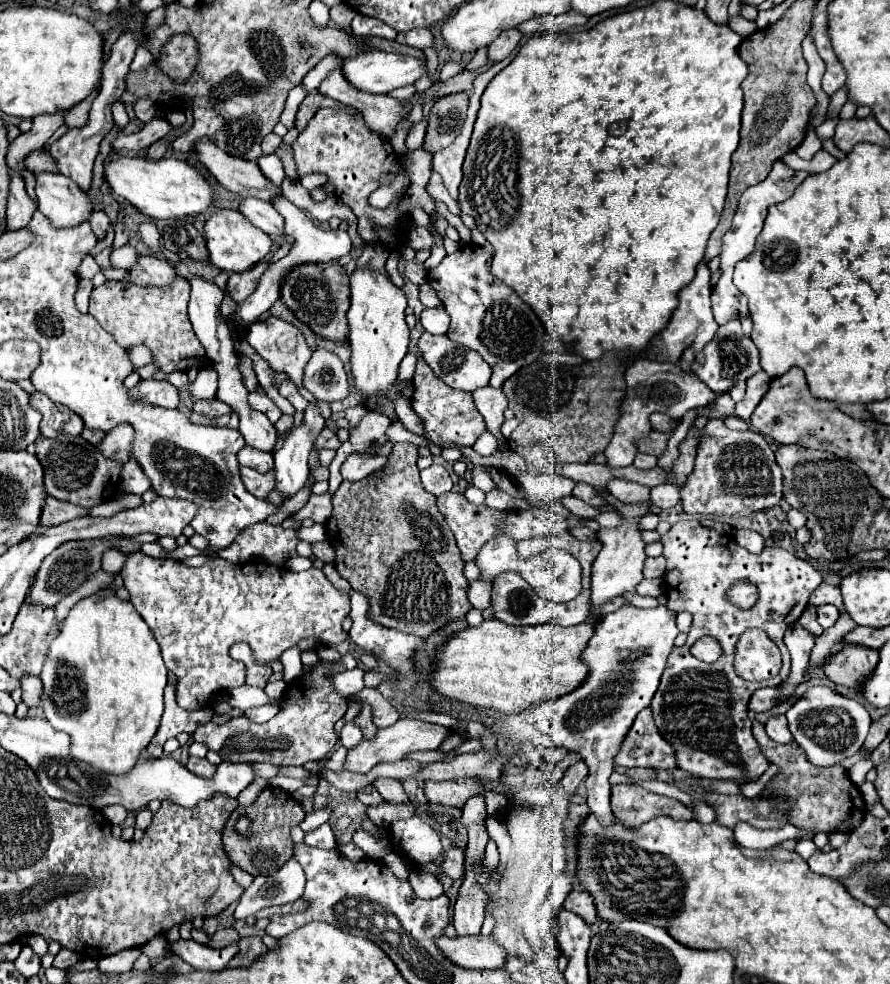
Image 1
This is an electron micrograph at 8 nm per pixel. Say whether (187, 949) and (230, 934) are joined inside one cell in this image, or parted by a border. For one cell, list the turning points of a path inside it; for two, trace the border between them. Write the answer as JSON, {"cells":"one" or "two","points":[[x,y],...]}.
{"cells":"two","points":[[208,945],[216,949],[223,949],[226,948],[228,945],[238,943]]}

